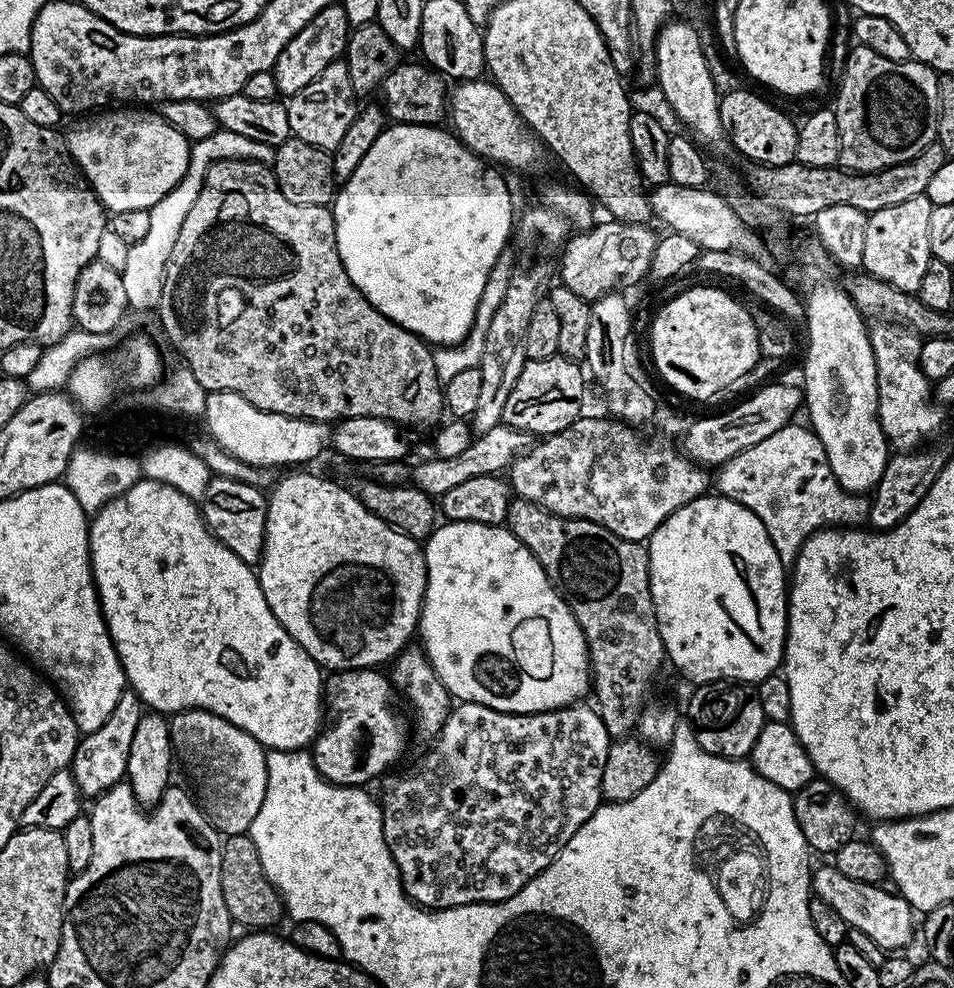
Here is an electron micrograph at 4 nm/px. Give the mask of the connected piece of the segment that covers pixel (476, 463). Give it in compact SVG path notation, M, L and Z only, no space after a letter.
M498 423L490 430L479 433L472 443L458 454L457 457L435 457L424 460L416 468L415 487L420 488L428 496L439 498L451 490L453 486L459 486L470 478L479 476L494 476L503 473L519 456L523 456L530 447L529 433L510 427L506 423Z

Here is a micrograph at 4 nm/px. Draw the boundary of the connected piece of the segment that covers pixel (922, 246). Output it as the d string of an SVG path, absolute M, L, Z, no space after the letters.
M923 195L906 198L906 202L898 202L898 206L886 206L877 212L867 213L862 246L863 271L899 292L916 293L926 262L934 259L930 250L930 214L933 207L927 195Z

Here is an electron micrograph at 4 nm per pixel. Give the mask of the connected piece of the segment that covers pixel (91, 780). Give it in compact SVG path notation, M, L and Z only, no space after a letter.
M125 690L118 698L118 706L110 710L110 718L106 718L106 722L102 722L98 730L83 733L79 737L70 771L81 797L98 797L125 779L130 758L130 742L134 738L134 729L138 727L141 715L142 705L136 693Z

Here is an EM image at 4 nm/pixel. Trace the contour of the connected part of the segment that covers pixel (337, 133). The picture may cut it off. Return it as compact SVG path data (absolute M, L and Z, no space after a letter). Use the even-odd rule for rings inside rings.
M343 59L330 62L314 82L287 97L290 130L293 137L315 148L331 153L346 138L346 130L356 121L358 97L350 86L350 70Z

